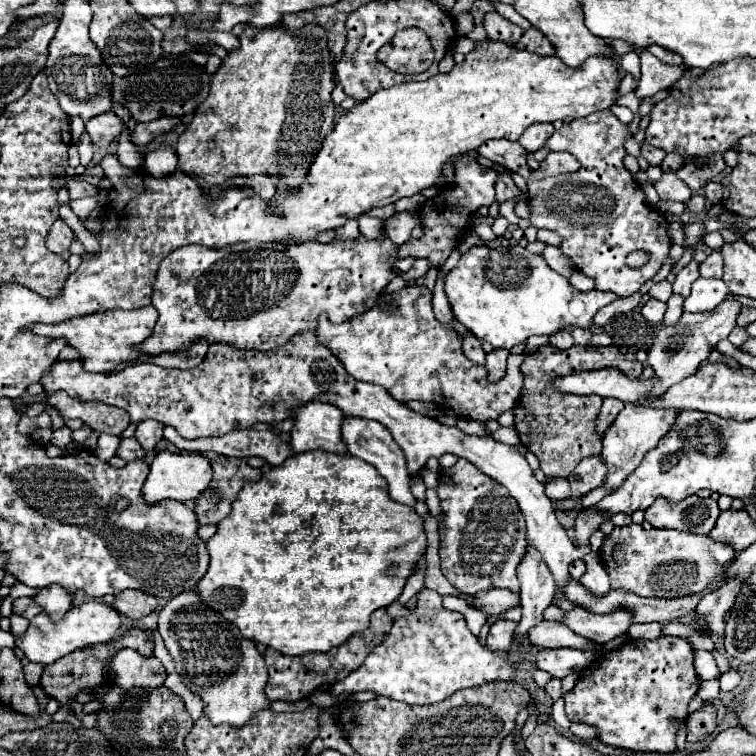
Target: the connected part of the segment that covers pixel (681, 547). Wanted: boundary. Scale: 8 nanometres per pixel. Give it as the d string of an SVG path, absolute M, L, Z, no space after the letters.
M632 523L628 527L614 527L614 531L604 537L604 543L600 547L600 557L610 575L612 589L626 589L640 597L676 599L676 597L688 597L688 595L696 595L696 593L710 589L716 579L724 577L730 563L736 559L736 551L730 545L712 541L712 537L708 537L708 535L670 531L670 529L646 531L640 525Z

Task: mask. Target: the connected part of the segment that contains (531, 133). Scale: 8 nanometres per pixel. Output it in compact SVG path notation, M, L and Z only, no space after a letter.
M536 123L532 127L528 127L528 131L524 131L524 135L518 139L518 143L528 151L528 153L534 153L538 149L544 147L546 139L554 133L554 127L552 123Z

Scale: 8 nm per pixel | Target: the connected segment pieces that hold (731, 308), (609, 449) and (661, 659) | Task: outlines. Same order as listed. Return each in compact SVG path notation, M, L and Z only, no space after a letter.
M728 295L724 299L722 305L718 305L712 311L706 313L682 313L680 321L676 325L666 325L658 331L650 351L648 351L648 359L646 365L652 367L654 377L658 379L658 383L652 387L652 391L648 395L652 395L652 399L662 397L668 387L672 387L674 383L680 383L682 379L694 375L698 371L698 367L708 359L708 355L714 351L714 347L718 345L718 341L726 339L728 333L736 327L736 317L740 313L740 303L732 299L732 295Z
M624 403L624 409L618 413L616 421L604 433L604 449L600 453L600 461L606 465L608 473L604 477L606 489L618 489L620 483L640 465L640 459L658 445L658 441L670 431L678 409L658 409L640 403Z
M630 639L580 673L574 689L564 695L566 717L592 725L596 739L610 747L634 753L674 753L676 735L688 717L688 703L698 683L694 649L686 639Z

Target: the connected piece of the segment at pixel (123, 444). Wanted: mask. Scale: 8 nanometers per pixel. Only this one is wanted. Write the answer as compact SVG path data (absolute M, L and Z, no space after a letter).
M132 437L132 439L122 439L116 451L118 457L126 459L126 461L134 461L134 459L144 459L144 449L140 447L140 443Z

